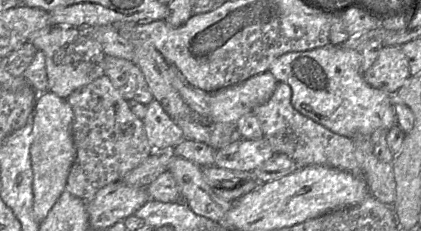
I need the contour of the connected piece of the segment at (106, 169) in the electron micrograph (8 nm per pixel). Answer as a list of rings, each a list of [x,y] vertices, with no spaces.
[[[106,74],[73,91],[67,101],[73,110],[72,136],[77,154],[71,166],[65,190],[87,202],[102,187],[121,181],[126,173],[148,158],[155,149],[148,141],[142,119],[132,113],[128,101],[115,89]]]

